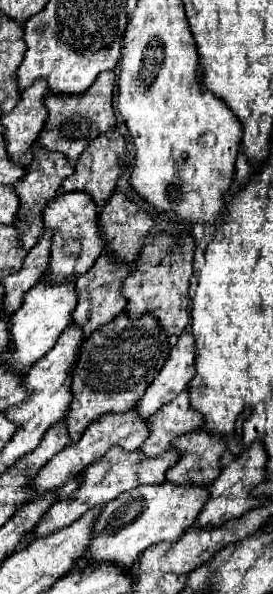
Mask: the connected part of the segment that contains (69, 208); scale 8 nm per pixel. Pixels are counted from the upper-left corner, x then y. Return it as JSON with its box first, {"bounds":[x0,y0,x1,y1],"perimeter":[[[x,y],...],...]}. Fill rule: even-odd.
{"bounds":[44,191,106,281],"perimeter":[[[84,191],[58,193],[58,197],[44,209],[44,229],[54,231],[50,265],[46,271],[46,275],[54,281],[86,273],[94,265],[98,255],[102,255],[106,249],[106,241],[102,239],[102,231],[98,225],[98,205]]]}

